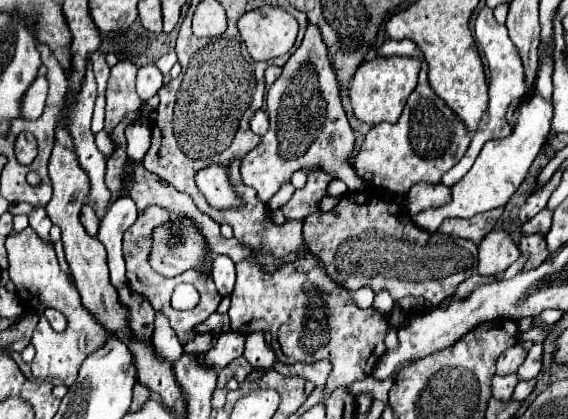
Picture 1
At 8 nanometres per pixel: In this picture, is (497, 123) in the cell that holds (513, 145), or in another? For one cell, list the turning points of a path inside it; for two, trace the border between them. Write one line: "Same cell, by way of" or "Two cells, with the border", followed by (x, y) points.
Two cells, with the border (450, 188), (452, 184), (460, 181), (467, 174), (467, 171), (471, 169), (472, 164), (487, 141), (508, 137), (513, 132), (513, 127)

